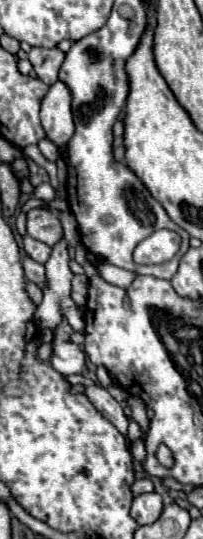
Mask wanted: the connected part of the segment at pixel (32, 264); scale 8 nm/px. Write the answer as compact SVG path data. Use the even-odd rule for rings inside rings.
M25 259L23 261L23 269L25 269L25 279L37 283L43 289L43 285L45 285L45 267L39 265L33 259Z

